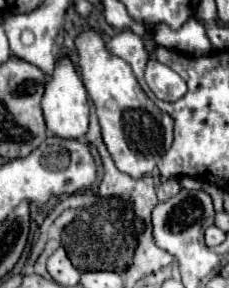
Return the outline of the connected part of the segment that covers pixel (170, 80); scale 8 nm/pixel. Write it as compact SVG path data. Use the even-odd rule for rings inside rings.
M151 61L145 69L145 81L149 89L161 101L177 101L187 93L187 84L167 65Z

